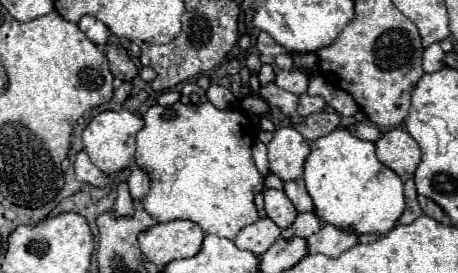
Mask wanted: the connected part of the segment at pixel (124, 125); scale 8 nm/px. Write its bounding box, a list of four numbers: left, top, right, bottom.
[83,109,143,173]

